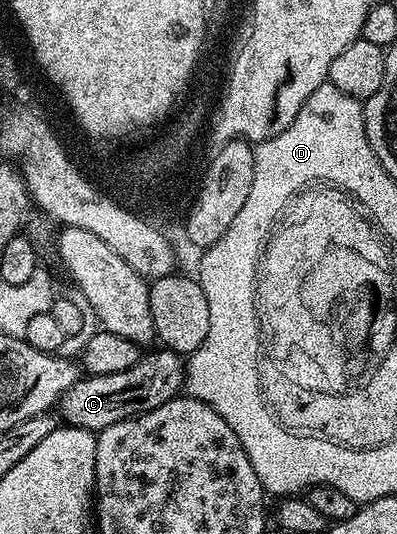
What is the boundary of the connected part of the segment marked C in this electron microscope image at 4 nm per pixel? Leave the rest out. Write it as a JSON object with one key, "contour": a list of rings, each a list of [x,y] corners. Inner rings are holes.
{"contour":[[[155,347],[147,352],[126,371],[80,376],[73,387],[65,391],[65,395],[61,395],[57,406],[58,416],[72,429],[98,431],[130,417],[145,415],[153,411],[153,407],[161,407],[161,403],[169,403],[180,396],[185,389],[184,358],[171,349],[162,347]]]}

